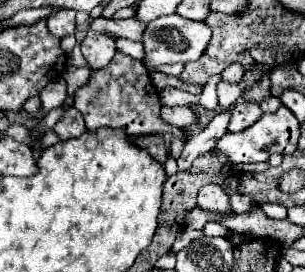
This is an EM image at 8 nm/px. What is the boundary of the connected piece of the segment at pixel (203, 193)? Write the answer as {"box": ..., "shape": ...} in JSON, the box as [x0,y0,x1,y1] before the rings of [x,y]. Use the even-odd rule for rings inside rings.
{"box":[197,185,233,215],"shape":[[[205,185],[197,195],[197,207],[215,215],[233,215],[229,205],[229,195],[219,185]]]}

